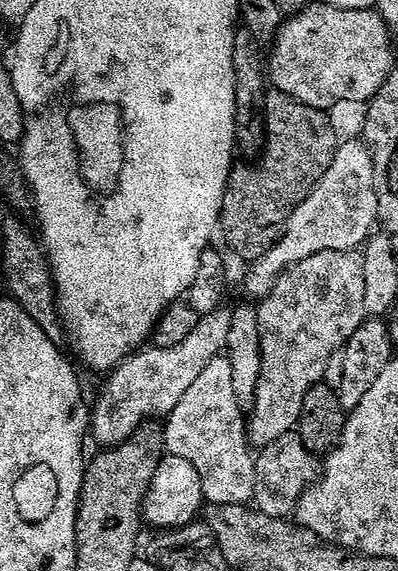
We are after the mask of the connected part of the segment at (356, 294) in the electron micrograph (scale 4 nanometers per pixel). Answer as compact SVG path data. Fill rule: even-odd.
M320 250L300 262L288 264L278 275L272 290L257 301L260 334L260 378L256 382L253 404L249 405L246 438L255 449L280 438L297 425L300 402L313 384L319 383L328 358L341 349L346 339L367 319L364 310L364 262L358 250Z

